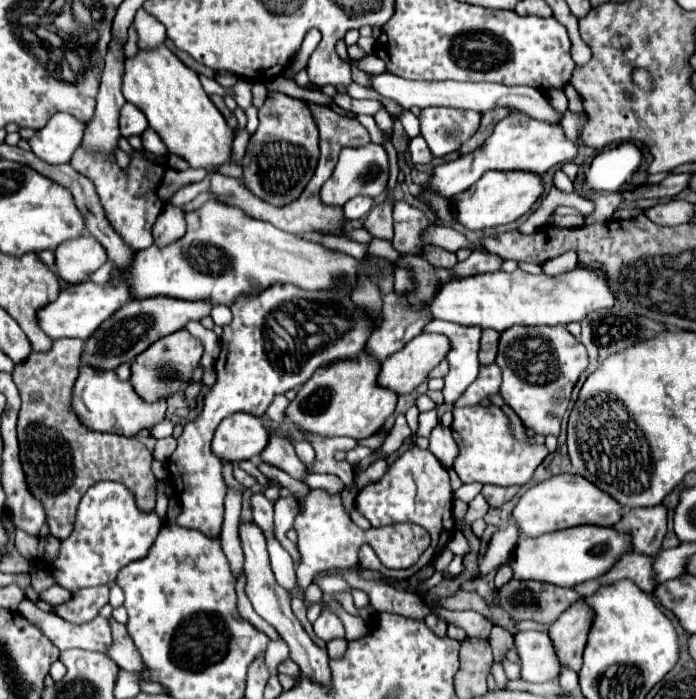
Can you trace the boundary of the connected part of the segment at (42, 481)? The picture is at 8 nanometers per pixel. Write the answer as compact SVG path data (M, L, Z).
M56 339L48 351L32 351L12 373L22 397L18 413L20 459L30 489L46 507L50 533L56 539L70 535L82 495L100 479L124 483L136 495L142 511L152 511L156 499L156 477L150 469L154 457L138 439L90 431L74 413L70 415L70 391L78 377L82 347L82 339Z

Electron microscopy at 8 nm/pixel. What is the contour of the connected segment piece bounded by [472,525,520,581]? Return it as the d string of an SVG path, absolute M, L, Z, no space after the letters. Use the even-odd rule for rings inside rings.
M508 525L504 531L498 531L490 539L484 555L480 557L480 561L478 561L478 575L472 581L482 579L490 571L496 571L498 567L502 567L502 561L506 561L510 557L512 545L518 541L518 537L520 537L520 531L518 531L516 525Z

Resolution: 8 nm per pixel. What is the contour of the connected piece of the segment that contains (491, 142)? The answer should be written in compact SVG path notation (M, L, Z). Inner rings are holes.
M512 111L512 115L502 119L494 127L494 133L476 151L440 163L434 169L430 183L424 189L444 199L450 199L456 193L468 189L472 183L476 183L486 171L534 171L536 175L540 175L554 165L572 161L574 155L576 155L576 145L564 137L562 125L550 125L544 121L530 119L524 113Z

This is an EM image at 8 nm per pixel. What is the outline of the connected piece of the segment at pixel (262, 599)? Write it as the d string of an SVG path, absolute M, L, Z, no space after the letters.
M242 521L240 523L240 543L244 549L244 571L246 571L246 595L252 601L254 611L266 619L286 641L290 647L290 659L300 667L302 675L306 679L314 679L316 683L330 683L330 665L328 665L328 655L324 649L320 649L304 631L304 627L298 623L294 611L292 611L292 595L284 589L278 587L274 573L270 569L270 559L268 559L268 549L266 549L266 539L260 527L254 521Z

